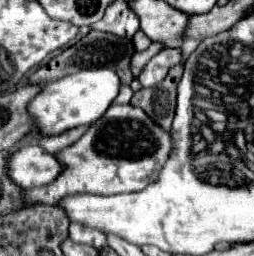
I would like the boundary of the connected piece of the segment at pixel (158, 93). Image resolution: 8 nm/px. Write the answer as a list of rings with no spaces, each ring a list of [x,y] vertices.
[[[182,63],[172,65],[168,77],[156,85],[154,89],[142,89],[138,95],[134,95],[132,103],[142,107],[158,125],[164,129],[170,129],[172,119],[174,119],[174,109],[176,109],[176,85],[182,77]]]

